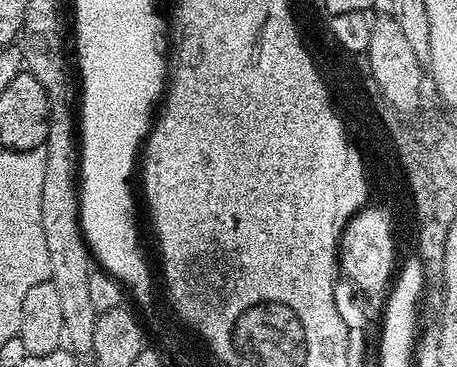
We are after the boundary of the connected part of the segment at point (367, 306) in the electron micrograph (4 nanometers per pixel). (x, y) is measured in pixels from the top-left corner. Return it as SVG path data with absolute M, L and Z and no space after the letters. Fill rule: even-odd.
M369 206L347 223L340 238L339 266L346 279L363 293L363 310L366 321L382 319L386 309L386 289L392 281L397 264L397 237L393 233L394 215L379 207Z

